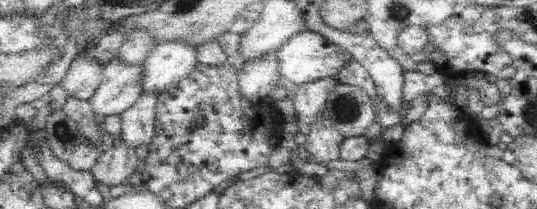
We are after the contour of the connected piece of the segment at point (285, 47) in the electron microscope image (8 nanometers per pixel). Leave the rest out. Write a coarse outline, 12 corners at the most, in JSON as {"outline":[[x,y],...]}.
{"outline":[[305,29],[276,51],[292,87],[336,78],[352,56]]}

